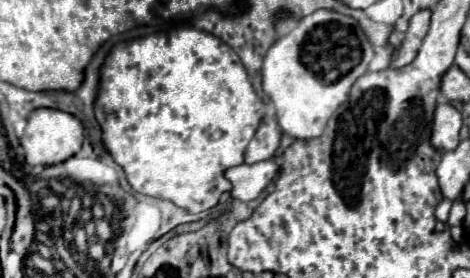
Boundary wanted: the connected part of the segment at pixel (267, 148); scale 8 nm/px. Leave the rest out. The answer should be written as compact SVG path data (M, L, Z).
M264 117L260 121L260 127L254 135L254 139L248 143L244 153L244 163L256 163L264 159L272 159L276 155L276 149L280 145L280 129L274 117Z

